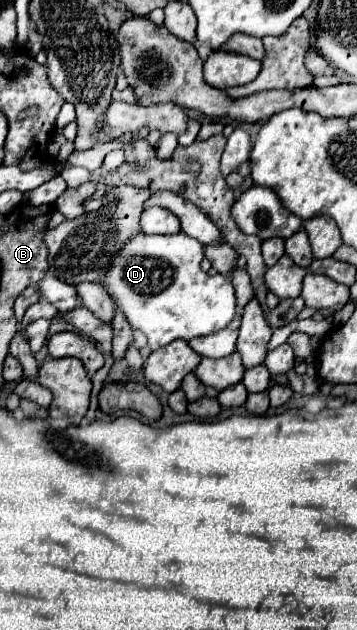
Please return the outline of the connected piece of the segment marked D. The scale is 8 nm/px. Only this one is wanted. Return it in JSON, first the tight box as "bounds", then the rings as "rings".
{"bounds":[101,233,237,349],"rings":[[[135,233],[123,247],[117,251],[101,277],[101,287],[107,291],[111,301],[123,311],[125,319],[133,329],[139,329],[147,335],[149,347],[159,349],[175,339],[193,339],[199,335],[209,335],[221,331],[231,321],[231,315],[237,313],[235,289],[229,277],[217,275],[209,277],[201,271],[203,261],[203,245],[197,239],[187,237],[185,233],[175,235],[145,235]]]}

